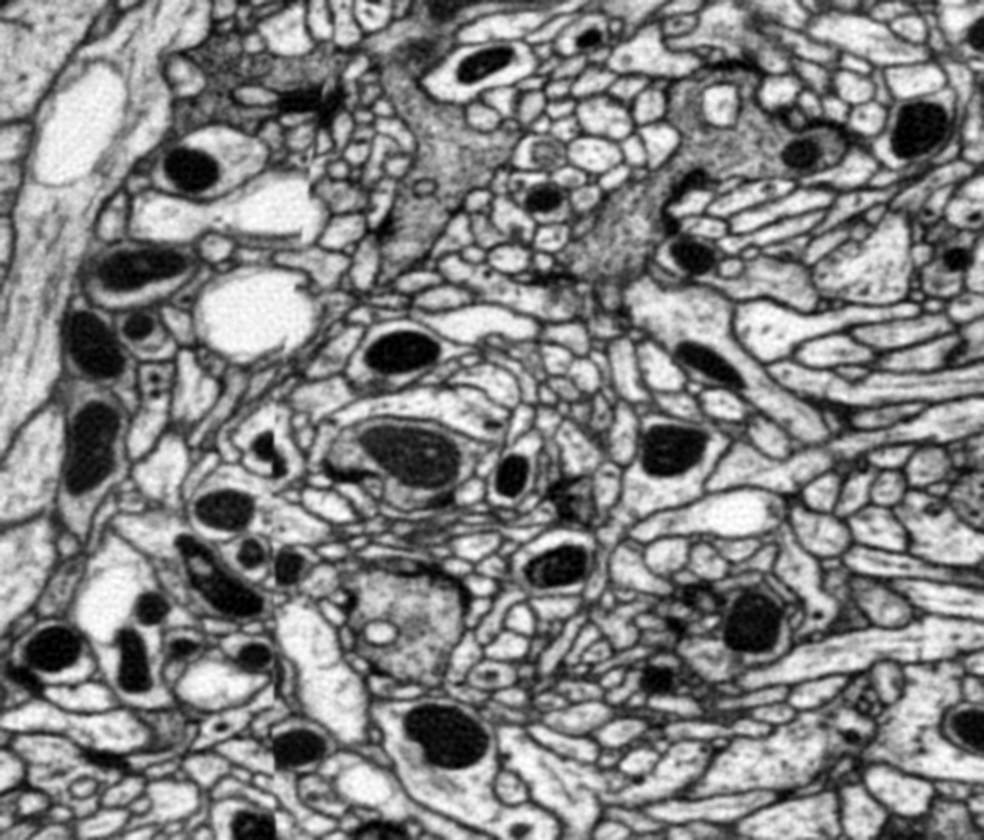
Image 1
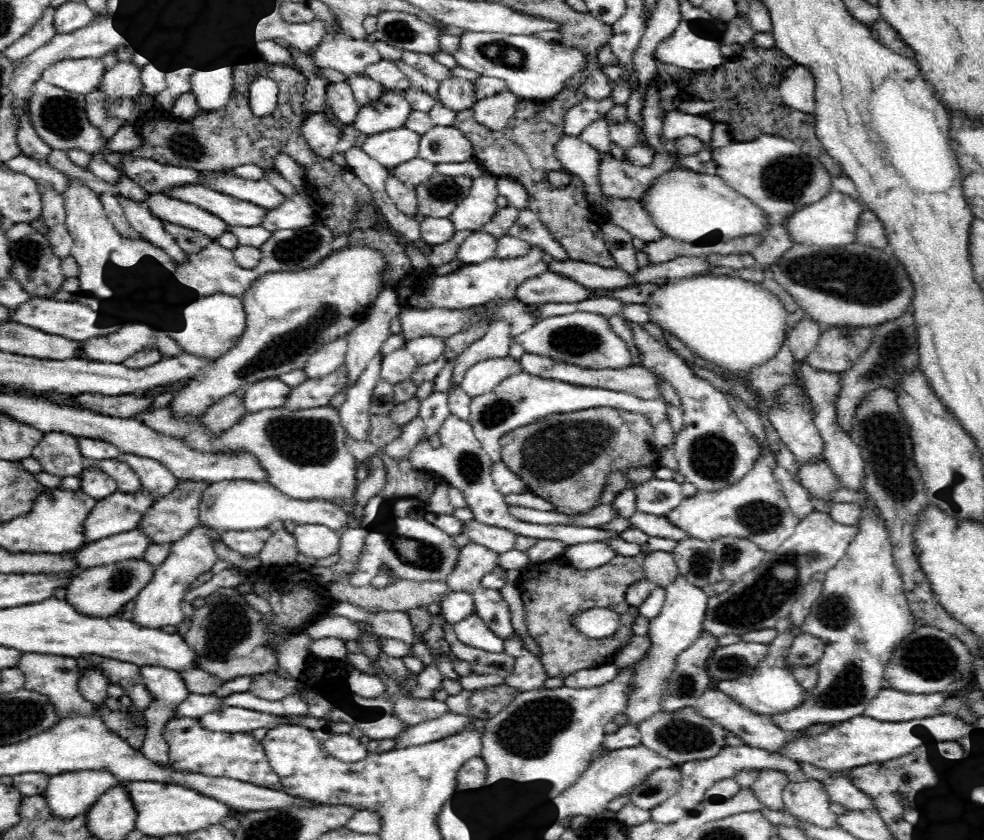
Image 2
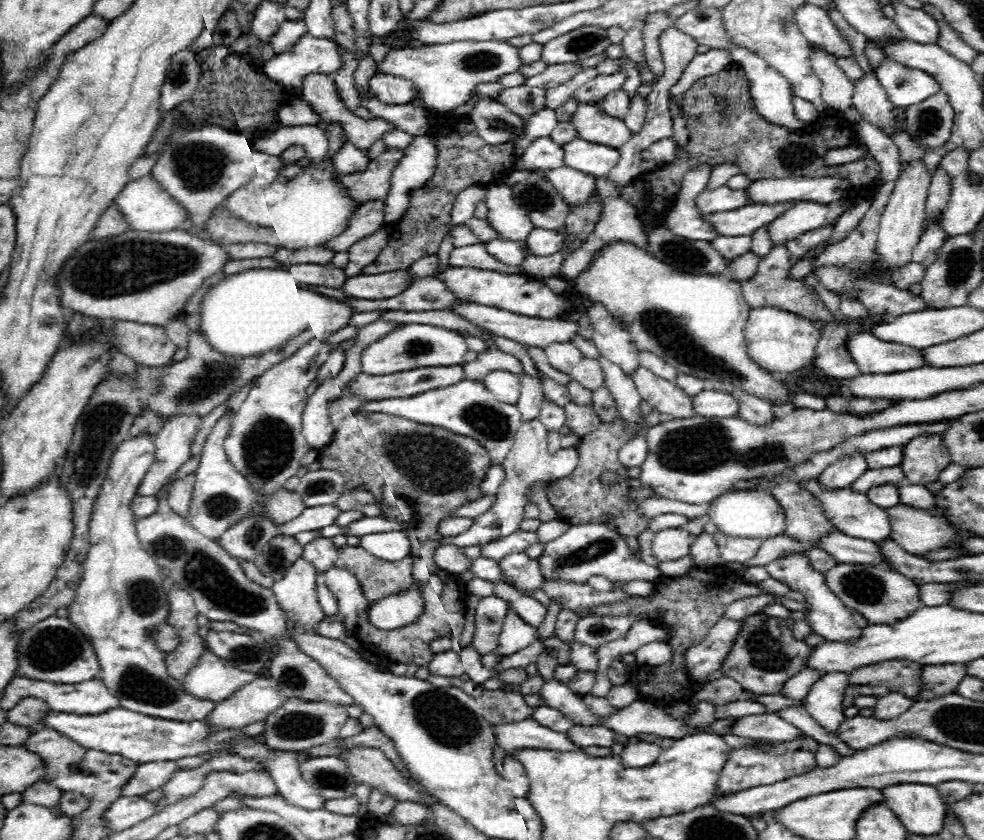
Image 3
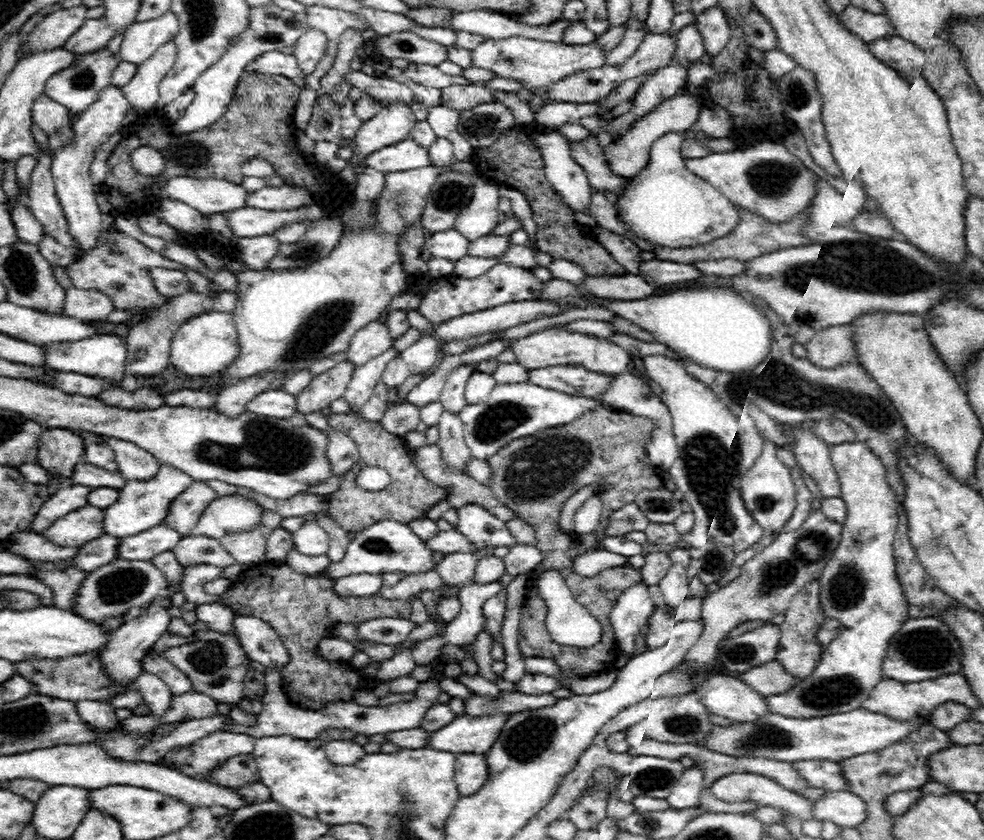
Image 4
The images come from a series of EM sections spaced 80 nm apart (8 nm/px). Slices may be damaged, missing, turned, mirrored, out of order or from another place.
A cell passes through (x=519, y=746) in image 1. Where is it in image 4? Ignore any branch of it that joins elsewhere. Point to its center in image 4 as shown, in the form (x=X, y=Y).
(x=403, y=798)

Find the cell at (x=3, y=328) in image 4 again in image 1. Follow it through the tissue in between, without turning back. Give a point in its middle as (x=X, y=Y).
(x=886, y=337)

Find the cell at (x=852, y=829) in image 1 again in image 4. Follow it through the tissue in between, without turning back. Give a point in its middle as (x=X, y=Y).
(x=100, y=835)

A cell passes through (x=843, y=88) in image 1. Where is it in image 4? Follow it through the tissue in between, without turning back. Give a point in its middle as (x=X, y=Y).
(x=75, y=192)

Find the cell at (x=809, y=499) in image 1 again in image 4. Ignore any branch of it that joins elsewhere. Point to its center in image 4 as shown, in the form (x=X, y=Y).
(x=134, y=463)

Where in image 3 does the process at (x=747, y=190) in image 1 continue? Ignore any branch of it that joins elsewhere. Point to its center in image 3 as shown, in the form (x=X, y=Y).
(x=723, y=200)

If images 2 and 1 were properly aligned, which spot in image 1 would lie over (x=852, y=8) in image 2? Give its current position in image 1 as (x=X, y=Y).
(x=132, y=0)

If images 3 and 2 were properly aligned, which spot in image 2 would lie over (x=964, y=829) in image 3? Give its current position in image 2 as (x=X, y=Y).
(x=22, y=820)

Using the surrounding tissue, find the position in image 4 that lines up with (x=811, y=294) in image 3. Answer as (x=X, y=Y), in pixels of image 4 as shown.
(x=171, y=294)

